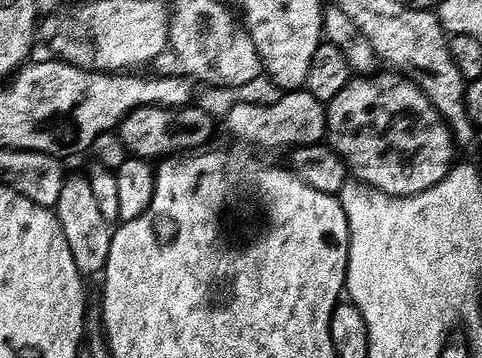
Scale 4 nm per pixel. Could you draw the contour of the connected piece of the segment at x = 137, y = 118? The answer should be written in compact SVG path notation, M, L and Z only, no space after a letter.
M196 105L185 107L144 107L126 115L119 122L117 133L125 145L125 149L134 158L148 161L162 161L192 149L202 148L211 139L215 131L215 123L207 111Z

